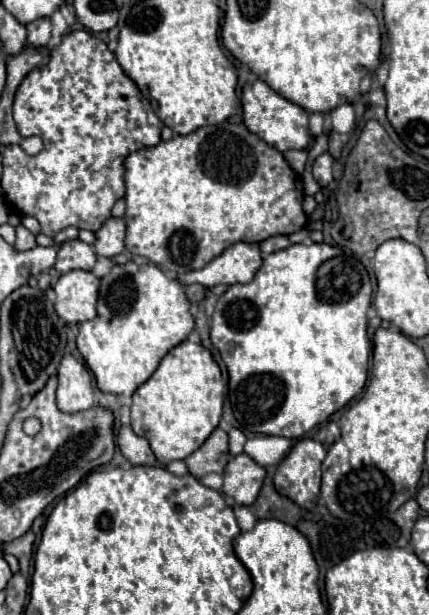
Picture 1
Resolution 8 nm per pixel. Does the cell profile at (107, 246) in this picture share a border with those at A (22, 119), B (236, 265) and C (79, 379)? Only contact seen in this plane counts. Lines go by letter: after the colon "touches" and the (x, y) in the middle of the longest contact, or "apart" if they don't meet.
A: touches (102, 222)
B: apart
C: apart

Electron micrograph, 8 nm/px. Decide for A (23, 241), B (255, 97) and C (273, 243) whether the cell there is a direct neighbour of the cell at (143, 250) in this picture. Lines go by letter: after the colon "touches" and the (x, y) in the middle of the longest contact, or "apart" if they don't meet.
A: apart
B: touches (261, 138)
C: touches (273, 235)

